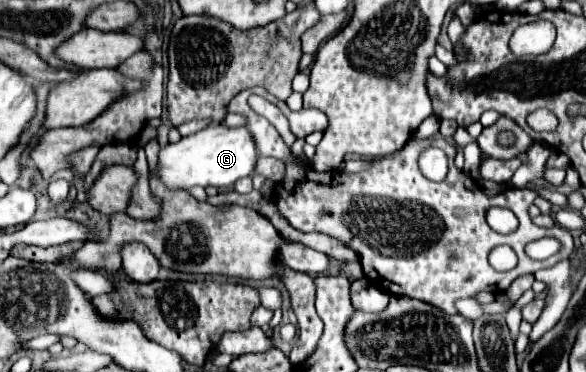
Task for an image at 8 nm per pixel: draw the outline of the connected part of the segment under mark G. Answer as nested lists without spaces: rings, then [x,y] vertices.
[[[210,125],[194,135],[182,137],[178,143],[168,143],[160,147],[156,177],[170,191],[188,191],[196,185],[230,189],[240,177],[246,177],[254,171],[256,159],[256,145],[246,127],[228,129],[224,125]]]

